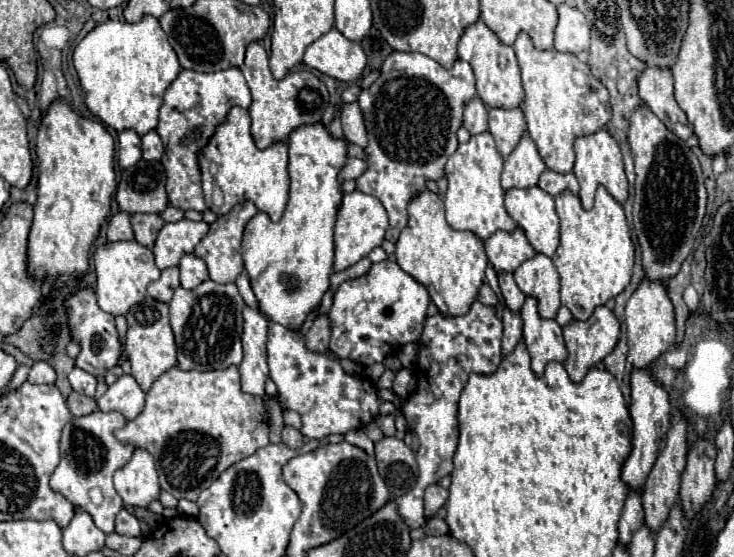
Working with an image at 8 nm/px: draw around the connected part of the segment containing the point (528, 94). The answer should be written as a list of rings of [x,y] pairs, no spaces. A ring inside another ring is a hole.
[[[521,32],[513,44],[525,88],[525,100],[521,104],[527,118],[527,132],[537,144],[537,150],[555,172],[569,172],[575,164],[573,142],[577,136],[587,136],[601,130],[611,120],[609,92],[595,78],[585,62],[573,54],[557,50],[537,50],[531,38]]]

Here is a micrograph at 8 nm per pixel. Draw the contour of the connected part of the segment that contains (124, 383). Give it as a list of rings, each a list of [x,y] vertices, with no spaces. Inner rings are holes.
[[[123,374],[115,384],[107,388],[97,404],[103,412],[119,410],[127,420],[133,420],[145,406],[145,392],[139,388],[131,374]]]

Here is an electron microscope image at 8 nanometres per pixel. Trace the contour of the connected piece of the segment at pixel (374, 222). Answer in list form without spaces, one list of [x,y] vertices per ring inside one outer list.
[[[359,190],[345,194],[343,204],[337,214],[337,224],[335,224],[335,272],[341,272],[361,258],[365,258],[375,246],[381,246],[385,232],[389,228],[389,218],[383,208],[383,204],[369,194],[363,194]]]

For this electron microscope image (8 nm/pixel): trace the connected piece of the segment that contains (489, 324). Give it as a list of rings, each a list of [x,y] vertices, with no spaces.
[[[477,300],[463,316],[435,314],[425,318],[425,328],[421,340],[417,342],[419,348],[417,368],[415,368],[417,392],[409,396],[401,406],[401,414],[407,418],[409,428],[419,436],[421,442],[417,450],[419,480],[409,494],[397,498],[399,514],[411,528],[419,528],[425,524],[425,514],[423,514],[425,488],[453,472],[453,454],[459,438],[455,414],[461,390],[465,388],[469,374],[473,372],[493,374],[497,370],[501,358],[501,334],[503,326],[495,314],[495,308],[483,306]]]

